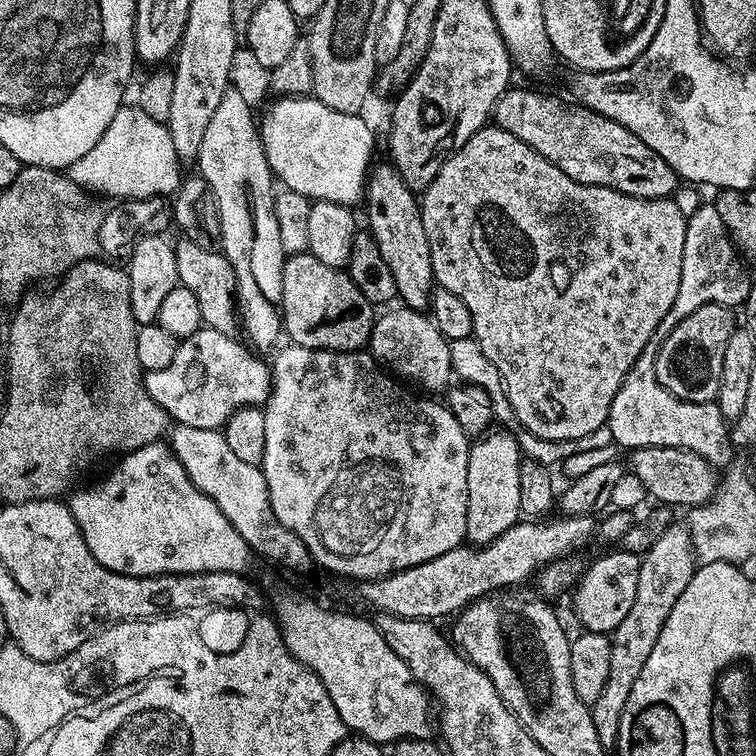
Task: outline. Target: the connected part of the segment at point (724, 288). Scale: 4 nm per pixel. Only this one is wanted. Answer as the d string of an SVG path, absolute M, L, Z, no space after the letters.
M704 202L698 210L689 213L686 241L683 246L682 275L674 306L656 327L656 336L663 338L694 312L704 305L721 304L724 307L738 308L747 303L750 290L754 287L748 276L749 269L741 258L731 236L725 230L725 223L715 203Z

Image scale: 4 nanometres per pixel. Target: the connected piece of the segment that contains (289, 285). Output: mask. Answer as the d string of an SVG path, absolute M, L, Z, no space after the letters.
M301 250L297 256L289 255L282 270L282 298L278 302L282 313L282 328L293 345L302 348L325 348L328 352L359 352L369 343L369 332L374 321L374 306L354 286L347 271L318 262L312 253Z

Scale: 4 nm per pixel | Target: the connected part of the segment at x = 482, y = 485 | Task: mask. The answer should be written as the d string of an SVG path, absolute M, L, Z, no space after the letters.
M496 431L481 435L469 447L466 474L468 509L470 516L474 516L474 530L486 530L491 540L506 534L522 516L519 506L520 444L510 433Z

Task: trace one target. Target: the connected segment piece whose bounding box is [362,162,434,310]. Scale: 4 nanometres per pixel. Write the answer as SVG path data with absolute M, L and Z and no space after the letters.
M392 163L379 164L369 171L364 190L362 208L368 211L366 228L378 242L378 250L382 250L382 258L386 258L386 266L390 266L394 274L399 299L407 307L424 310L429 307L434 281L430 246L426 242L426 230L420 221L418 196L406 186Z

